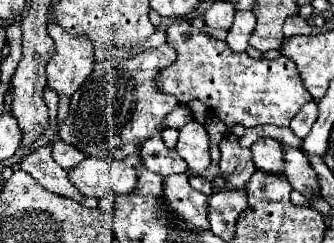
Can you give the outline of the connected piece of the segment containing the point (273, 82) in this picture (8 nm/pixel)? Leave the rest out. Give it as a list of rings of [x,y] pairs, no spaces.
[[[175,19],[173,33],[165,33],[165,35],[167,35],[167,43],[173,45],[173,49],[177,51],[177,61],[169,69],[163,69],[157,75],[157,81],[155,81],[157,89],[161,89],[161,93],[177,97],[179,103],[189,103],[191,99],[203,101],[207,109],[215,113],[215,117],[223,121],[229,129],[237,123],[243,127],[255,127],[255,125],[265,125],[265,123],[287,127],[291,119],[297,115],[297,111],[313,99],[309,97],[307,89],[301,85],[297,67],[287,57],[251,59],[247,53],[233,53],[225,41],[211,39],[203,35],[199,29],[195,29],[189,21],[181,21],[181,19]]]

